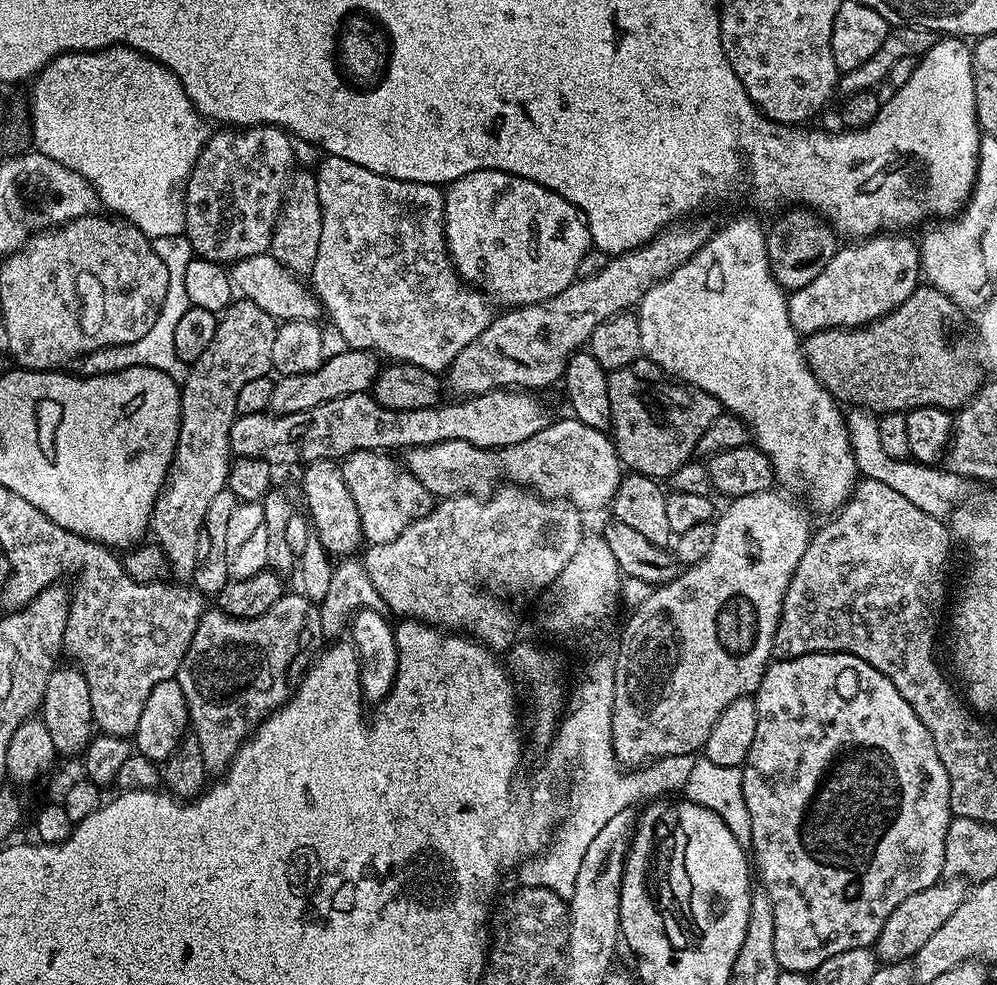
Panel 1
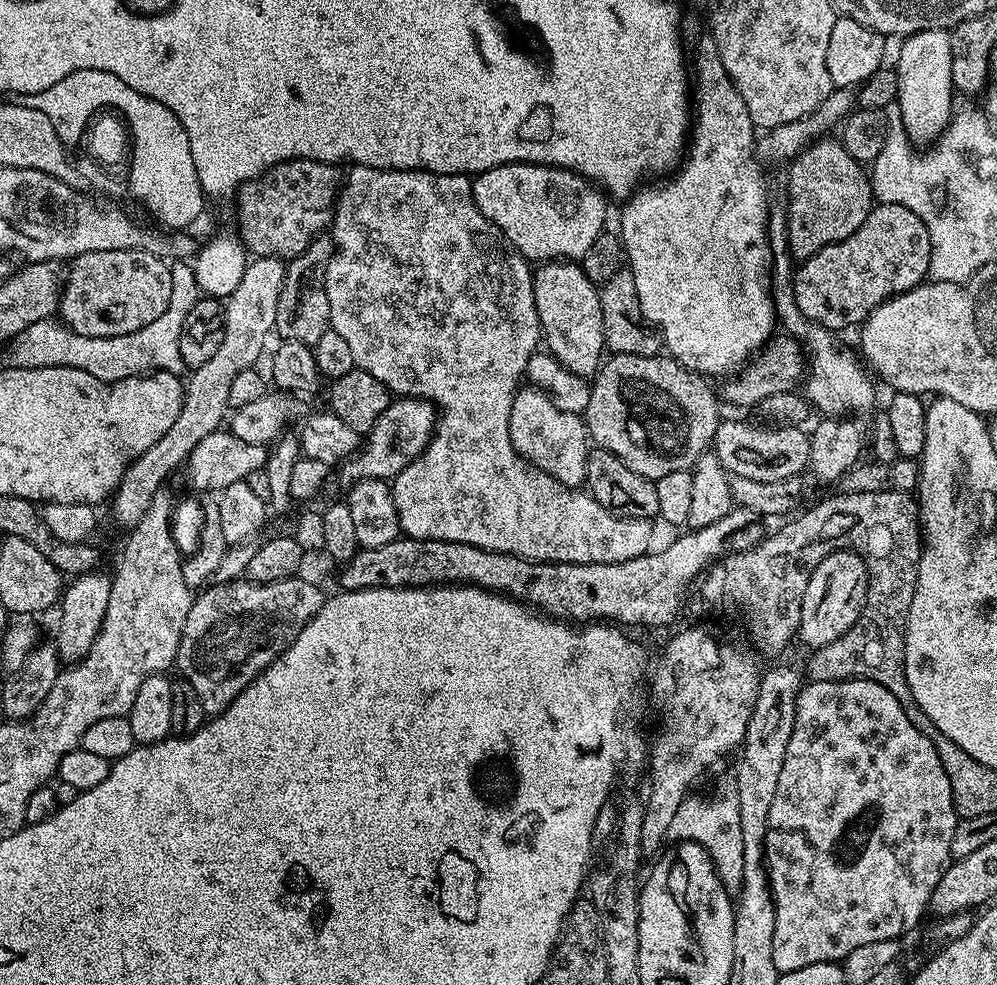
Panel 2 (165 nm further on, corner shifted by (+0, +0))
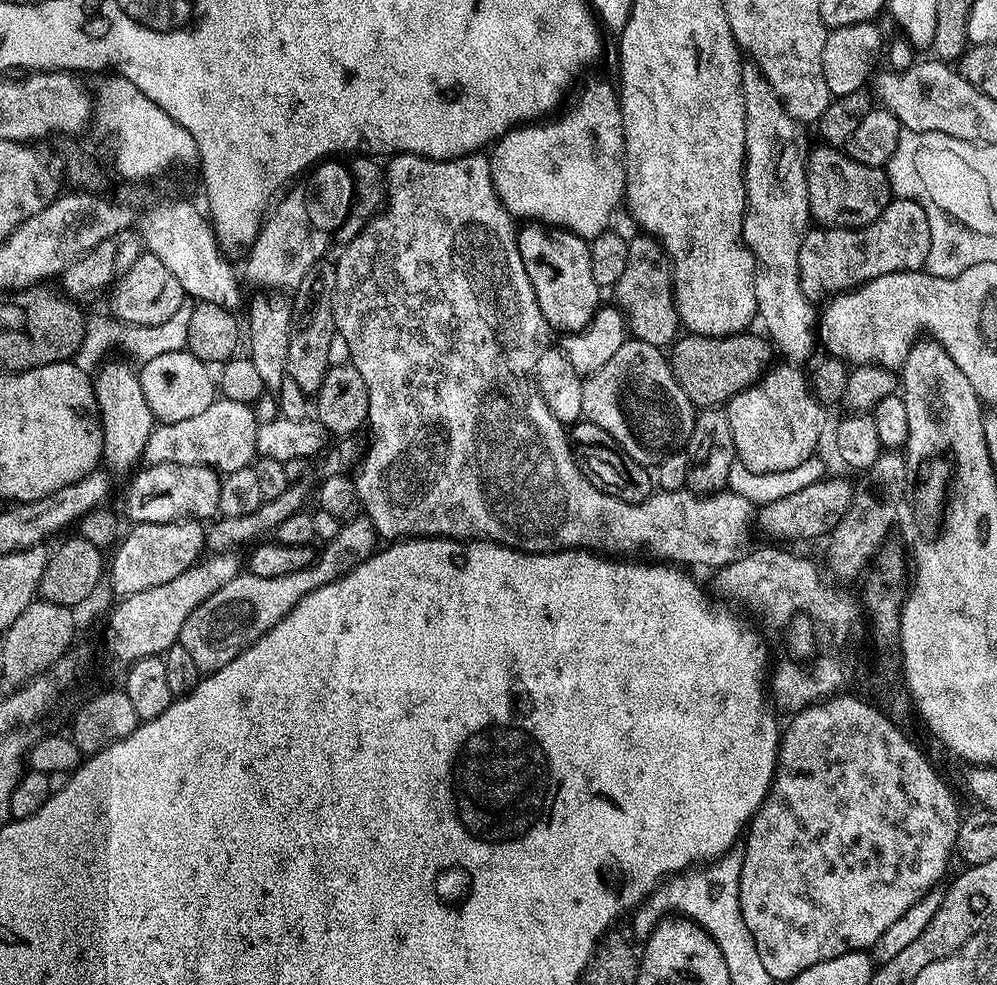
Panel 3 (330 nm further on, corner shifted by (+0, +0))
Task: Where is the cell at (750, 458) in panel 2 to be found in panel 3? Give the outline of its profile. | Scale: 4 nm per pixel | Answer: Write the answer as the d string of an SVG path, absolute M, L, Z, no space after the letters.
M780 362L775 366L769 367L768 371L756 381L752 387L742 390L733 400L729 400L726 405L726 411L730 418L730 431L734 434L734 450L736 451L736 459L742 466L746 466L746 470L750 470L754 474L778 474L778 470L794 470L794 466L802 466L802 462L806 462L811 456L817 455L816 447L820 444L820 439L824 436L824 412L825 405L820 403L816 393L812 391L812 386L803 367L797 366L792 362Z

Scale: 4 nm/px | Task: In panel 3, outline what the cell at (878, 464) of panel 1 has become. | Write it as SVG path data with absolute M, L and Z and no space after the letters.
M751 62L741 67L742 90L746 106L746 150L744 151L744 185L748 209L744 211L744 244L751 250L756 259L756 281L754 298L756 314L762 321L767 339L778 349L785 361L804 362L818 348L818 308L813 301L806 298L800 285L798 254L802 242L810 231L810 198L808 197L808 154L810 143L805 125L795 120L786 110L786 106L774 94L774 86L766 82L758 65Z

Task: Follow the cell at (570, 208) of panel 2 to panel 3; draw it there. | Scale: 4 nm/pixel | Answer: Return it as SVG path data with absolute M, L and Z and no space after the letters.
M592 80L566 108L543 122L514 128L495 141L490 152L492 181L498 198L514 218L556 224L591 242L609 231L608 223L625 199L620 98L613 85Z

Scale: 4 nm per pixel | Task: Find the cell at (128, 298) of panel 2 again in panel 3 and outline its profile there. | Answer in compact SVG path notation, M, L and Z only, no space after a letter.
M151 254L140 255L138 262L134 262L134 266L130 266L130 270L126 270L126 274L122 274L122 278L112 285L111 296L111 315L125 325L132 324L128 326L140 330L156 330L167 325L164 324L167 320L175 321L179 317L180 307L186 303L178 278L174 278L174 274L170 274L166 266L162 266L158 257Z

